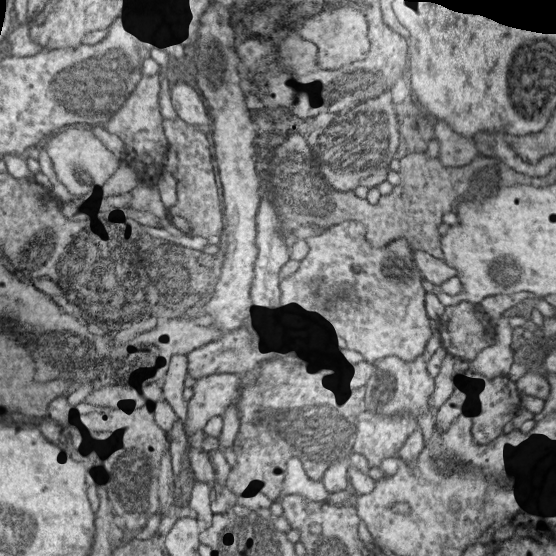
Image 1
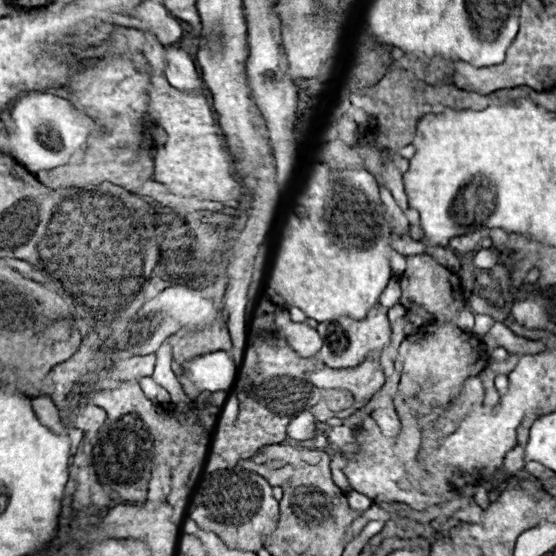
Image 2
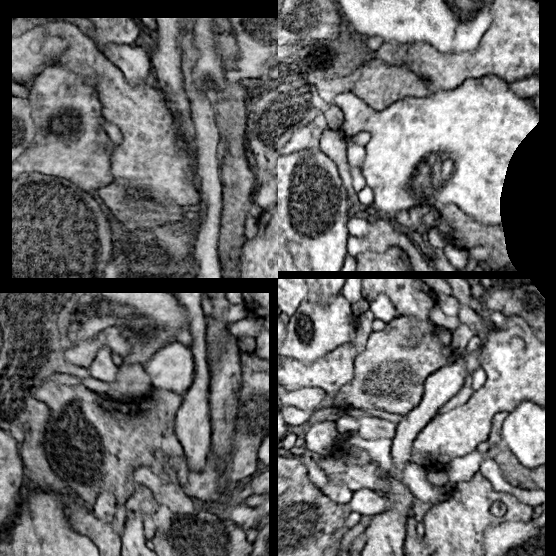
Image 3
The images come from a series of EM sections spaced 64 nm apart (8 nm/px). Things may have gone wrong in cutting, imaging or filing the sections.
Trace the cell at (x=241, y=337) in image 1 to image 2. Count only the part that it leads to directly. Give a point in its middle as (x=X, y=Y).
(x=185, y=347)

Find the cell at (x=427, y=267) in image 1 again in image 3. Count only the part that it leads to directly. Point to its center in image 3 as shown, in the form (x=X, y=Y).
(x=333, y=142)

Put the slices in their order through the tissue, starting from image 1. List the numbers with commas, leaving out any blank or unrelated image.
1, 2, 3

